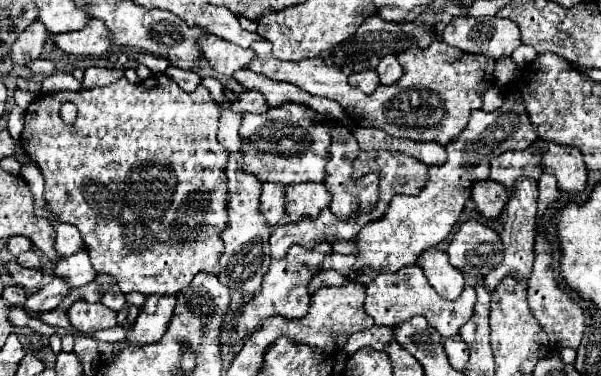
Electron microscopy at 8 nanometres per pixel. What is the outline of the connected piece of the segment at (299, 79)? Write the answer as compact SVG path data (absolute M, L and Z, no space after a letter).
M258 41L252 45L256 51L256 61L248 69L262 73L274 81L288 81L312 95L334 99L342 105L346 115L362 127L384 129L392 137L414 139L414 141L436 141L448 145L456 139L468 125L470 111L480 109L480 95L494 83L494 61L484 55L464 53L450 47L444 41L434 41L428 49L408 47L398 55L404 67L404 75L390 87L378 87L372 95L348 83L348 71L326 65L322 59L304 61L280 61L272 57L268 41Z

